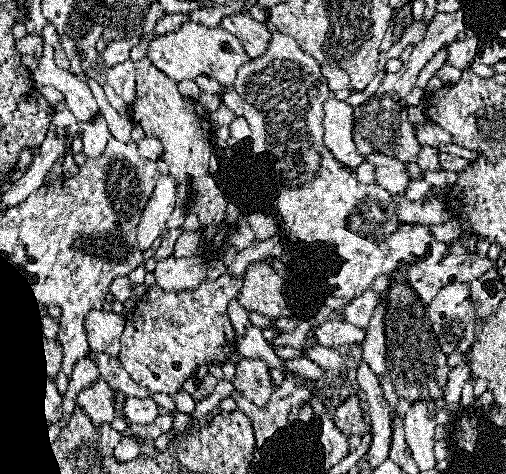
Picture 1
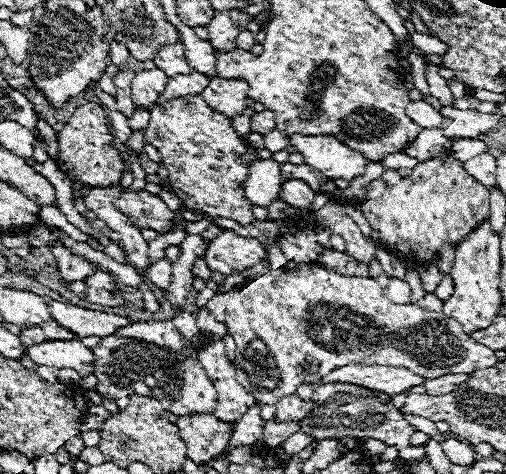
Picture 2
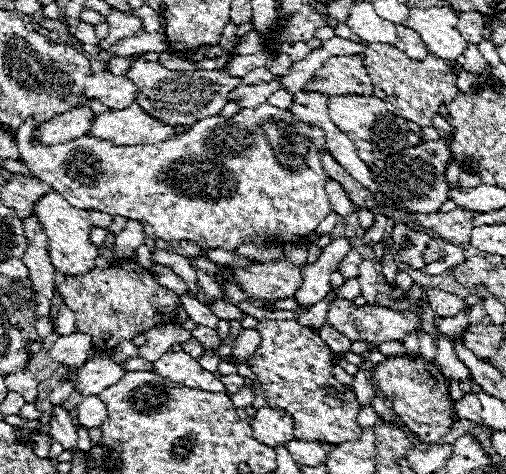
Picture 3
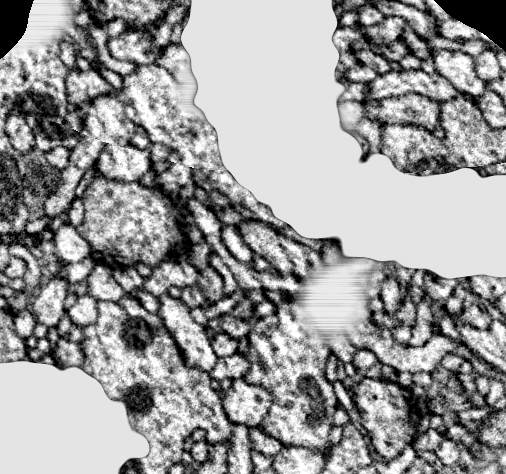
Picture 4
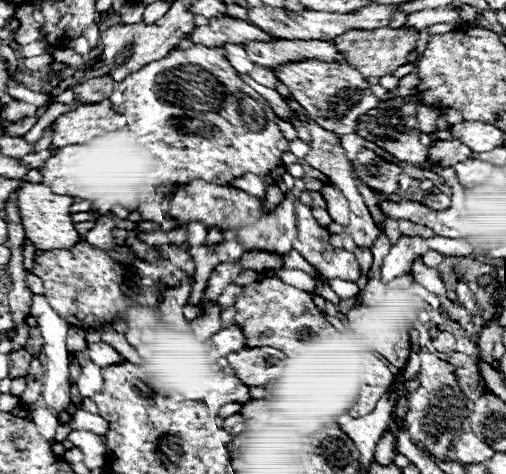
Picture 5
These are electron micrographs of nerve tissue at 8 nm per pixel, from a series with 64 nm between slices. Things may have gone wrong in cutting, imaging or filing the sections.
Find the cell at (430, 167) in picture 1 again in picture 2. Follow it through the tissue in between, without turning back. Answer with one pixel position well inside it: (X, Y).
(295, 441)

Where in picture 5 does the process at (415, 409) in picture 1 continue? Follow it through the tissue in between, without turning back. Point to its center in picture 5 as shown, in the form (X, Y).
(482, 138)

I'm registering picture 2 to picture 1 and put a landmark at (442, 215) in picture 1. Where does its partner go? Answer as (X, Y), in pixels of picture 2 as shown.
(251, 434)

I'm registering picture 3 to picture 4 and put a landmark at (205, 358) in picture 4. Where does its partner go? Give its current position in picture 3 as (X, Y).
(223, 394)

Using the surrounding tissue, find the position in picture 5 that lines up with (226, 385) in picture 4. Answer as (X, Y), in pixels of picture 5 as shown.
(226, 364)

